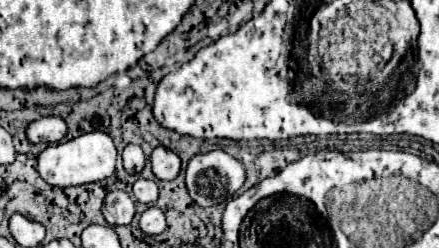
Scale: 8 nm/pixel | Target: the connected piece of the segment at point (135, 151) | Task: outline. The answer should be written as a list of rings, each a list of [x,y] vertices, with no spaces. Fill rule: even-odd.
[[[127,144],[125,146],[125,150],[123,150],[123,166],[133,176],[137,176],[143,170],[145,154],[143,154],[141,146],[137,146],[137,144]]]

